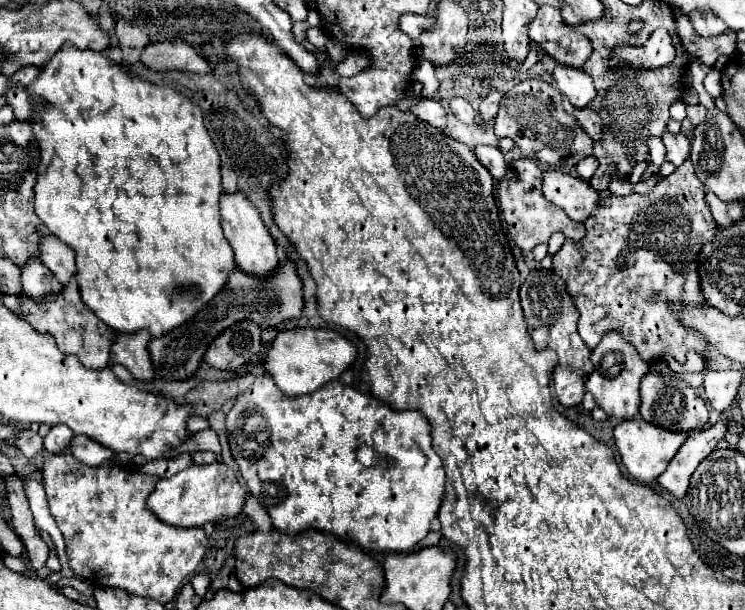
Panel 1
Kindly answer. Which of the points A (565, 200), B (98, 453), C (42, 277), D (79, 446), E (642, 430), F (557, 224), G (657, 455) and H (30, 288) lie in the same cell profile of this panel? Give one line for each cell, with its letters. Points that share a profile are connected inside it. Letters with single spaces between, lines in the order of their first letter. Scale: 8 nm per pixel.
A
B D
C H
E G
F

